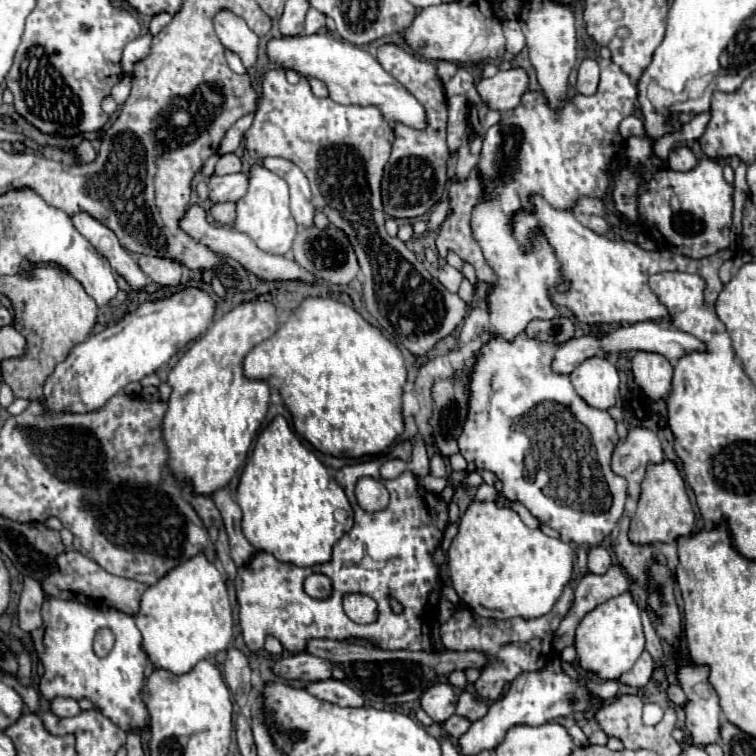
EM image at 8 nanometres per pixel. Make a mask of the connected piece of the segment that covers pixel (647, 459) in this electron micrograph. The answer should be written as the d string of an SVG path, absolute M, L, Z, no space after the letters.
M634 427L628 431L626 441L618 443L612 455L612 471L628 481L628 493L634 501L640 495L640 483L646 477L648 465L664 461L660 439L654 431Z

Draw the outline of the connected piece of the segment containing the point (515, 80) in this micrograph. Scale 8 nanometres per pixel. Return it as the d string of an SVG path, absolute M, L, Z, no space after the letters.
M524 69L498 71L494 77L480 79L476 85L478 95L494 111L510 111L520 103L522 93L528 87L528 75Z

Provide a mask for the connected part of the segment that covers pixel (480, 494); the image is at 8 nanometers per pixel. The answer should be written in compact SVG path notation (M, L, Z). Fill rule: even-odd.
M484 483L484 485L478 487L474 499L476 499L476 501L496 501L496 493L498 493L498 491L496 491L494 487L490 487L490 485Z

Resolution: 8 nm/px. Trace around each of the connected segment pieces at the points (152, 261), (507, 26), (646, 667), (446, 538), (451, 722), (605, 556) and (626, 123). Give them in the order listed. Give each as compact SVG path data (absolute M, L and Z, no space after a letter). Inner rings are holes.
M140 255L138 265L154 283L158 283L162 287L180 285L180 275L182 275L182 265L180 263L174 263L170 259L162 259L162 257Z
M518 21L504 23L504 37L506 37L506 51L510 55L518 55L526 47L526 39L524 39L524 33L522 33Z
M644 651L644 653L640 655L640 659L636 661L636 665L634 665L626 675L622 675L618 681L620 681L622 685L630 687L630 689L644 689L646 683L650 681L650 677L652 677L652 669L654 669L652 659L650 659L648 651Z
M459 521L449 523L447 525L447 528L444 532L444 536L443 536L443 539L442 539L442 544L441 544L442 551L445 554L447 553L453 538L457 534L458 529L459 529Z
M452 715L452 717L442 725L442 729L444 729L450 737L454 737L454 739L458 739L460 735L464 735L464 733L468 731L468 727L470 727L470 721L468 721L468 719L462 719L460 715Z
M590 547L588 551L588 571L594 575L604 575L612 565L610 553L604 547Z
M630 115L630 117L622 119L620 135L622 135L622 139L628 139L632 135L642 135L642 121L636 115Z

